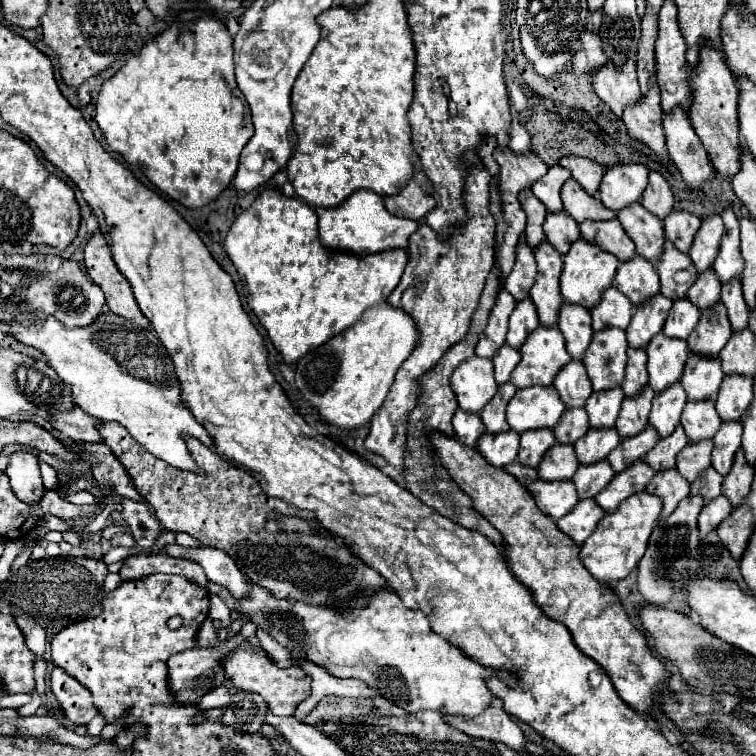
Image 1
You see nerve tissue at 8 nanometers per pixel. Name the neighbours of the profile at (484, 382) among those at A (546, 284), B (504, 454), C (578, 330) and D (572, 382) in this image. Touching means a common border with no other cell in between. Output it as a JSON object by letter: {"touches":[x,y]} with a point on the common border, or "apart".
{"A":"apart","B":"apart","C":"apart","D":"apart"}

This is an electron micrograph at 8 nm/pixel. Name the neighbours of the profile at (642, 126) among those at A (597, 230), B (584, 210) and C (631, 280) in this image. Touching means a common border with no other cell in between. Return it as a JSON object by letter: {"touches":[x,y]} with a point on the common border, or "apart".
{"A":"apart","B":"apart","C":"apart"}

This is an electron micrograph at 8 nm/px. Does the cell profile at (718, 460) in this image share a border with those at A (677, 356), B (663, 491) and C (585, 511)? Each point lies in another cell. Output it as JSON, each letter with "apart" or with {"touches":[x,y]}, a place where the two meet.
{"A":"apart","B":"apart","C":"apart"}

